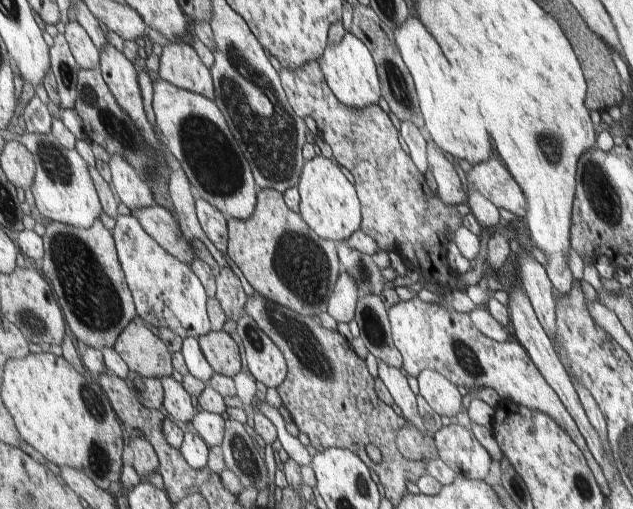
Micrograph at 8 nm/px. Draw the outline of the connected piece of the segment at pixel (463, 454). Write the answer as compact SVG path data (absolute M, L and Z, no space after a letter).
M449 424L435 434L439 457L458 475L471 480L482 480L490 473L490 453L476 439L471 430L462 425Z

